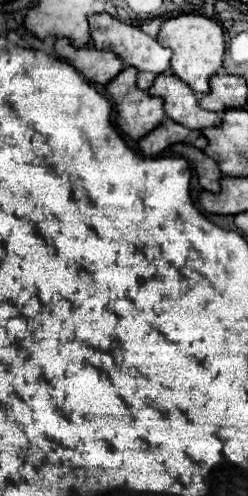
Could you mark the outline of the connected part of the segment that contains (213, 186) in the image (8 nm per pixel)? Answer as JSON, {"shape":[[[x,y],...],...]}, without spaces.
{"shape":[[[176,143],[172,145],[172,151],[182,155],[184,159],[188,159],[198,173],[198,181],[200,185],[210,191],[210,193],[220,193],[220,179],[222,179],[222,171],[218,167],[216,161],[212,161],[204,151],[188,145],[188,143]]]}

